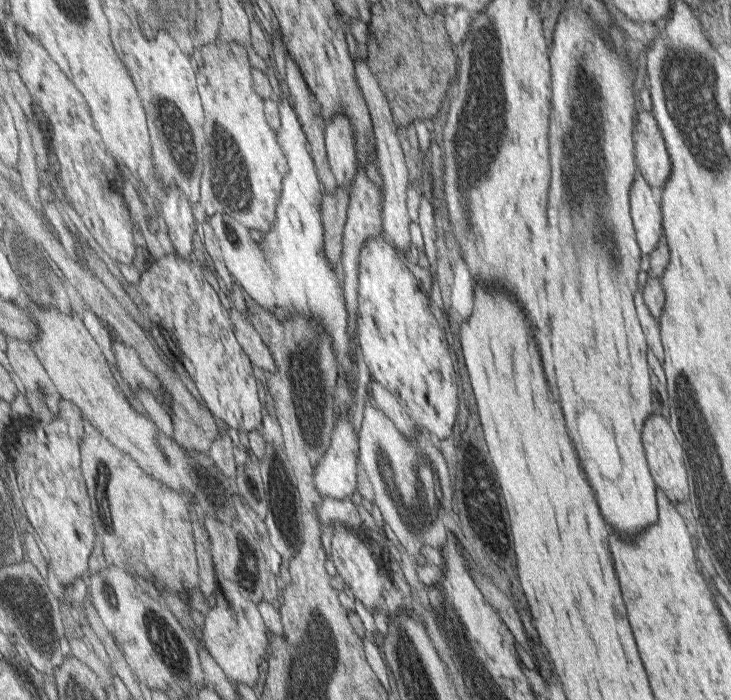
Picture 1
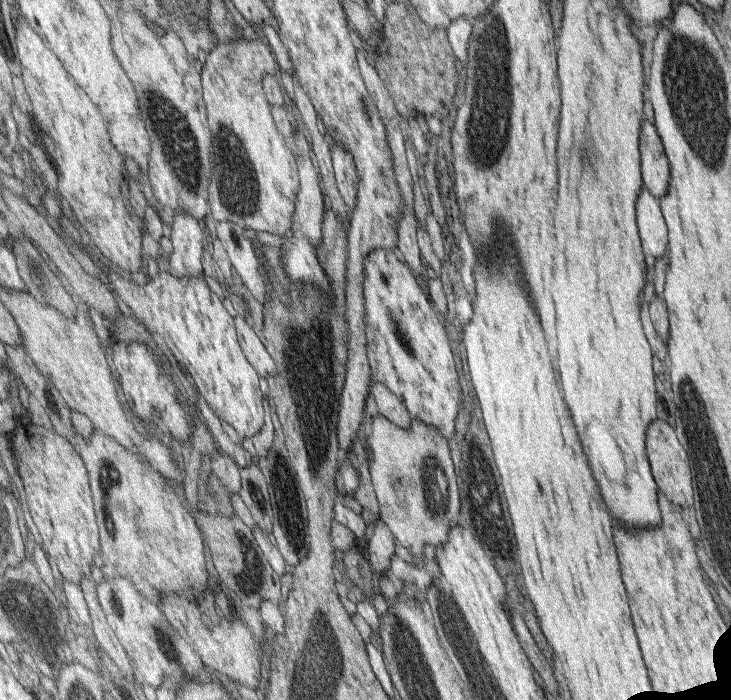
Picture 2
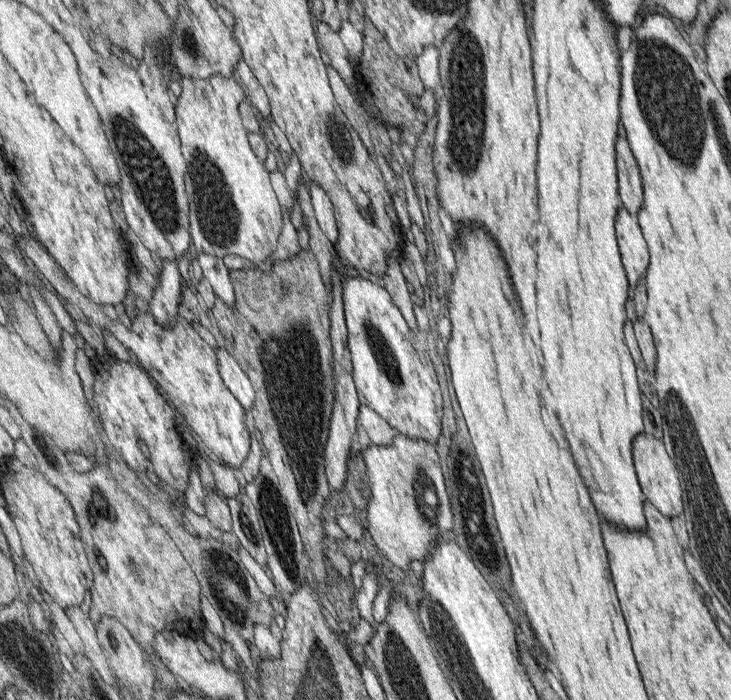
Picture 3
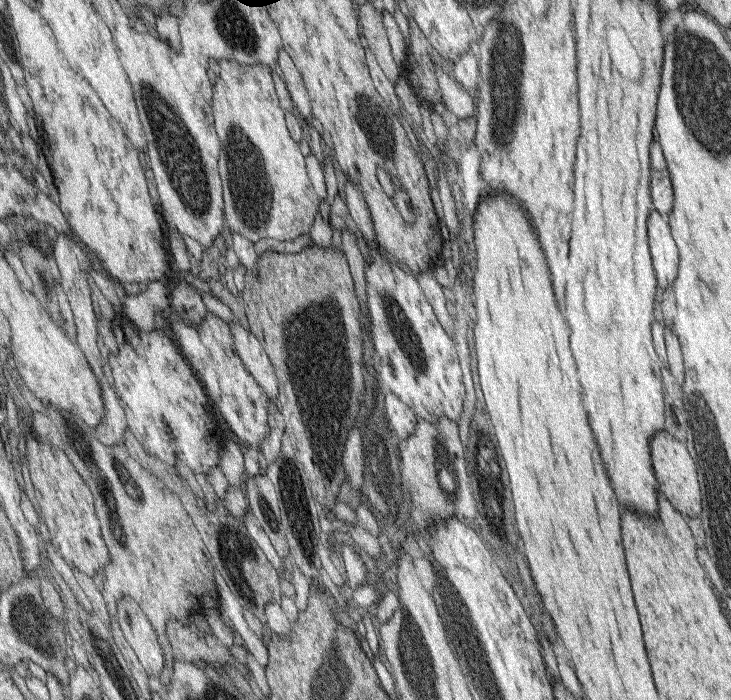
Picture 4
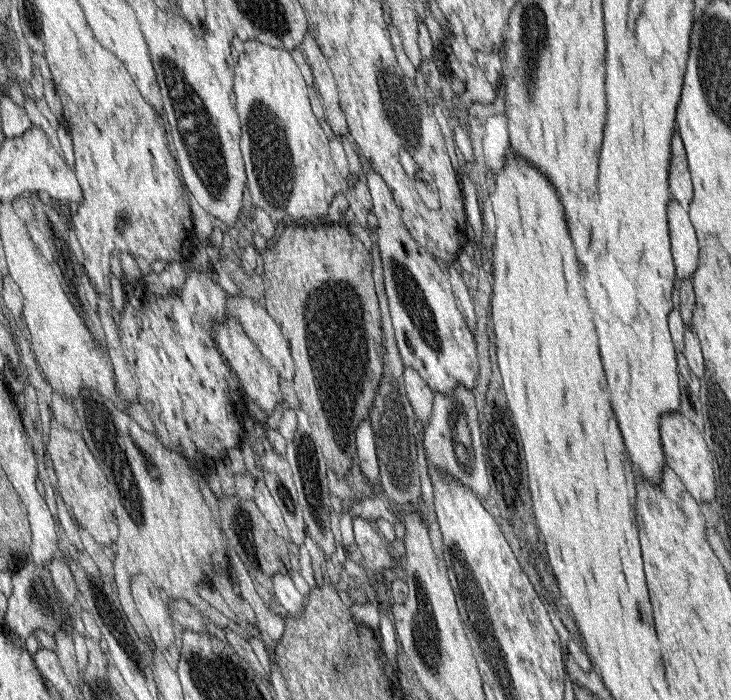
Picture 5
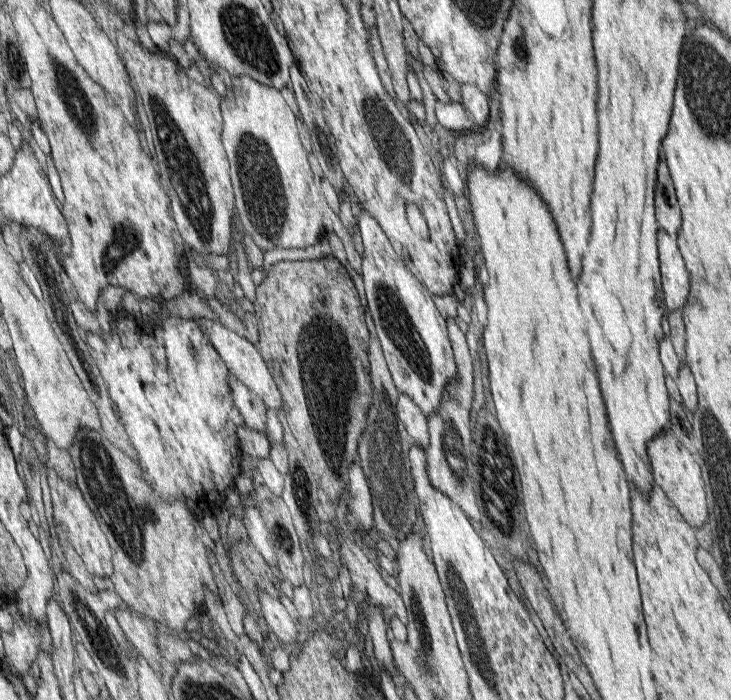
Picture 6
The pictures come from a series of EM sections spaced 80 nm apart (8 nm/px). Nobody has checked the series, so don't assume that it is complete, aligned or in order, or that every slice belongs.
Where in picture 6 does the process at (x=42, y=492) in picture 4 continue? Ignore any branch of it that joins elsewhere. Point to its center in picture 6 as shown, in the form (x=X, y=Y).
(x=74, y=513)

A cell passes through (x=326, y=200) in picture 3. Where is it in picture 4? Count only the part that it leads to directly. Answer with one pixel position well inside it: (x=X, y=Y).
(x=417, y=357)

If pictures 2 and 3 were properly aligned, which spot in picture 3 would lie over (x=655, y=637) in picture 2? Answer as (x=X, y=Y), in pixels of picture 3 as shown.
(x=646, y=644)

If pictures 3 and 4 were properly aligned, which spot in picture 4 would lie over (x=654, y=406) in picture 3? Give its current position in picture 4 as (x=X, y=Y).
(x=673, y=400)

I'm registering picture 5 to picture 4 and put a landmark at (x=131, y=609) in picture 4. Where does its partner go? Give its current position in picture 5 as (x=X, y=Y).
(x=139, y=579)

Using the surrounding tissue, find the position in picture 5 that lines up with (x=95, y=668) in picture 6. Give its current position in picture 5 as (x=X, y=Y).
(x=102, y=637)

